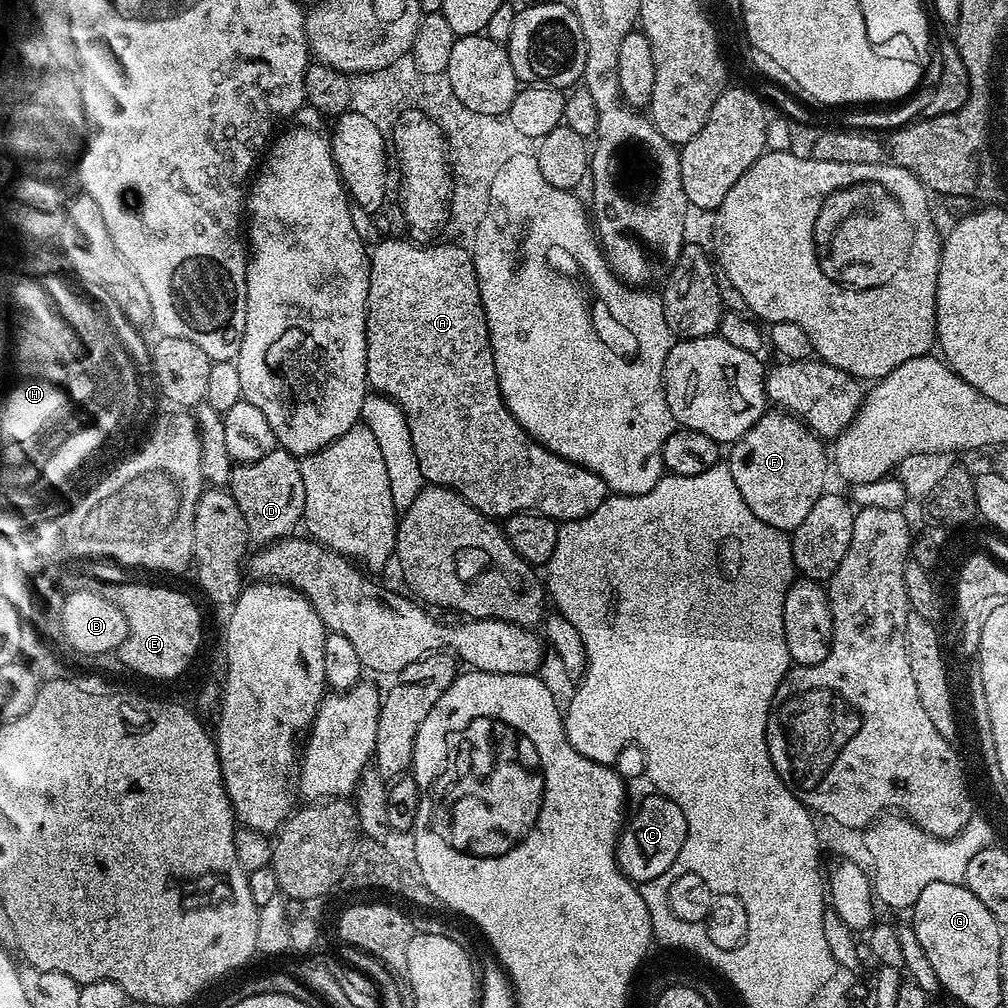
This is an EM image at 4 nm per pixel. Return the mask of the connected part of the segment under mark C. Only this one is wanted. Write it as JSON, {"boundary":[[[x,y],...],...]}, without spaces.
{"boundary":[[[651,794],[636,808],[636,813],[627,817],[620,829],[620,839],[616,841],[616,861],[621,872],[637,885],[658,878],[678,858],[682,842],[686,842],[688,823],[682,810],[670,798]]]}

